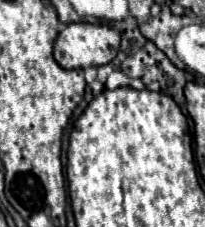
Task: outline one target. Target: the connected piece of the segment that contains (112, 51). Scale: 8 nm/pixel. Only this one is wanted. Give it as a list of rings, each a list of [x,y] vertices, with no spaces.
[[[70,23],[54,43],[54,59],[64,69],[108,65],[120,47],[120,33],[110,25]]]

